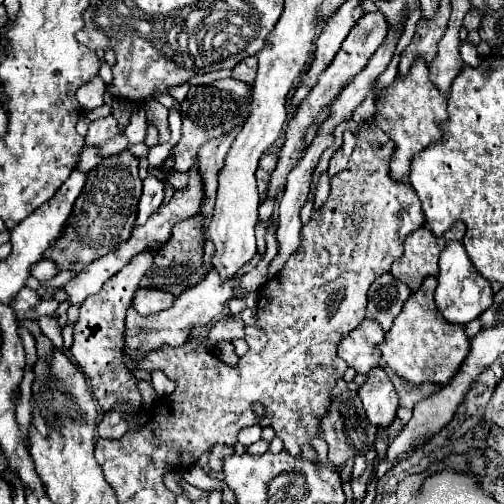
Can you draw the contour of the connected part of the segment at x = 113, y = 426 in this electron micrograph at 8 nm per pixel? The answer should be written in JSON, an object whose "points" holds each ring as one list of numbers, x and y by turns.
{"points":[[115,410,115,414,107,414,107,418,103,418,99,422,99,428,97,428,97,434,101,438,121,438,127,430,123,430,123,418,119,418,119,410]]}

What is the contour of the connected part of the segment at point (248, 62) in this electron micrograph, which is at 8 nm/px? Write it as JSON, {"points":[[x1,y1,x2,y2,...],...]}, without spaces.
{"points":[[249,56,231,70,231,78,241,80,241,82,253,82,255,80,255,66,257,66,257,58]]}

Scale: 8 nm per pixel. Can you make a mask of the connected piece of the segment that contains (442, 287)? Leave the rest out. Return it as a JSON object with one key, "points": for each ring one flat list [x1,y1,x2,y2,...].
{"points":[[449,242,439,258,439,276,437,276,437,290,435,290,435,304,437,312,449,322,465,326,471,320,479,318,491,304,493,304,493,290,489,280,485,280,475,266,471,264,469,256,461,242]]}

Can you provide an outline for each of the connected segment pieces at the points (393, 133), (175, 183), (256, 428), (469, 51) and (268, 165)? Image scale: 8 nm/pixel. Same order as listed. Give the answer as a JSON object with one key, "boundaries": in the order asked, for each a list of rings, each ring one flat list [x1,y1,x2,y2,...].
{"boundaries":[[[423,58,413,62,409,74,397,76,391,86,387,86,375,102,377,114,375,124,397,142,395,154,391,158,391,176,395,180,409,182,409,164,415,154,425,150,431,142,437,142,443,136,439,128,447,120,447,98,437,90,437,86,429,80,429,70]],[[162,165,150,168,148,170,148,173,161,180,161,182,163,182,164,184,171,184,175,189,182,189,183,186,185,186,185,184,187,184,188,182,187,173,180,173,176,171,164,173,162,171]],[[256,423,255,425,244,428,239,432,238,442,247,447,260,440,261,433,262,433,262,425,260,423]],[[461,42,459,52,461,52,461,58,463,58,465,64,469,64,469,66,477,66,477,64,479,64,479,54,477,54,477,50,475,50,473,44]],[[263,154,255,174,257,181,261,182,263,178,269,178,275,166,277,166,277,154]]]}

